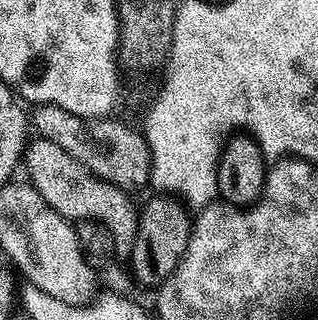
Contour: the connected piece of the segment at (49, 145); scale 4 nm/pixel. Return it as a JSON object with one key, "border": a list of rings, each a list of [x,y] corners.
{"border":[[[38,136],[30,140],[25,147],[23,169],[29,172],[28,184],[47,199],[47,203],[59,215],[78,221],[98,221],[111,231],[117,244],[118,254],[128,255],[133,249],[133,241],[137,237],[138,206],[133,206],[134,199],[128,192],[113,186],[102,178],[96,177],[92,171],[85,169],[71,157],[62,147],[51,139]]]}

